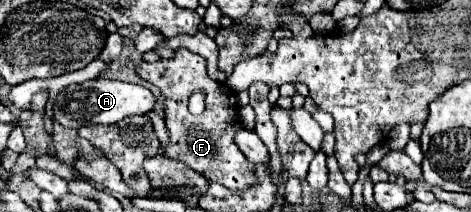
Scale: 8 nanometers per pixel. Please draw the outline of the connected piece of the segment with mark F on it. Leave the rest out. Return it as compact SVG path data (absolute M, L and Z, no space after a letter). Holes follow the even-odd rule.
M178 48L172 58L160 58L152 64L142 62L136 68L136 74L152 86L158 86L164 94L164 118L166 130L170 134L170 142L164 148L166 158L178 160L198 174L206 176L208 180L218 182L230 190L244 190L256 184L256 166L246 160L246 156L234 142L234 134L244 128L238 112L240 106L236 92L208 76L206 60L202 56L192 54L186 48ZM196 90L204 92L206 102L206 108L200 116L192 116L188 112L188 98Z

